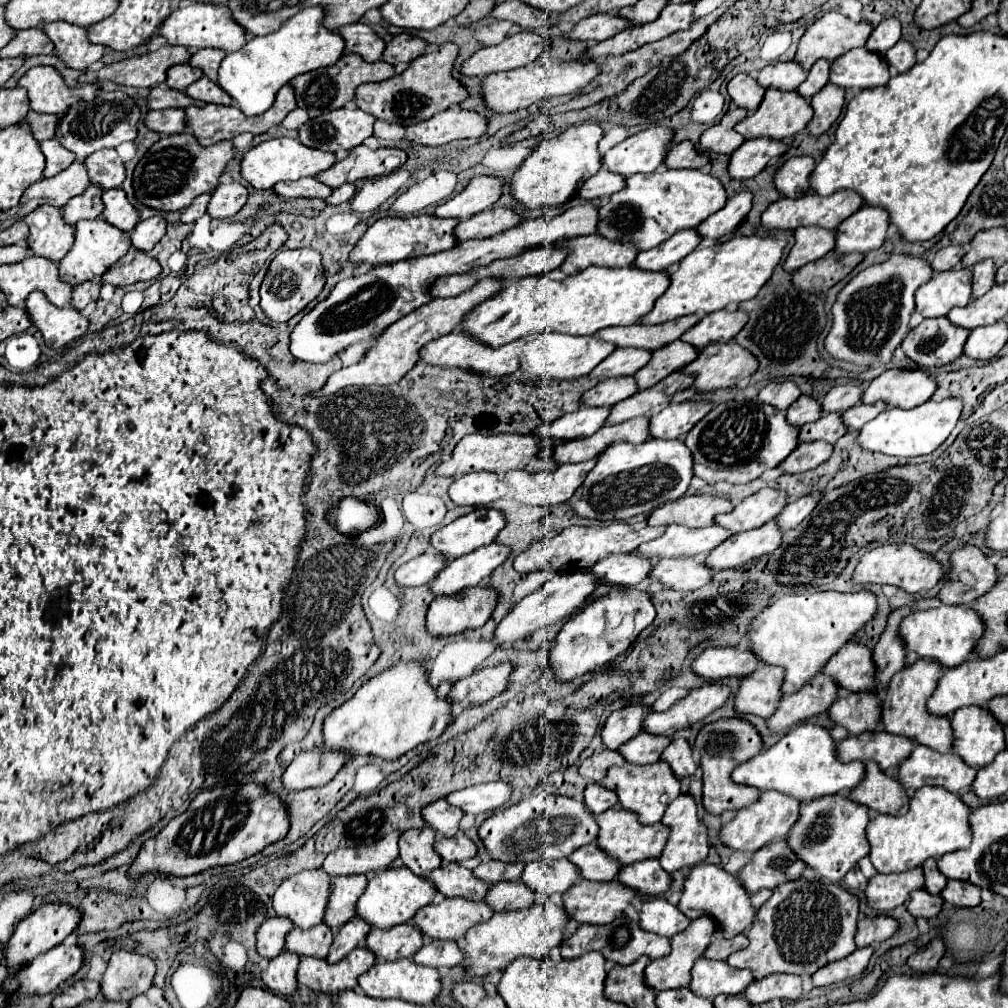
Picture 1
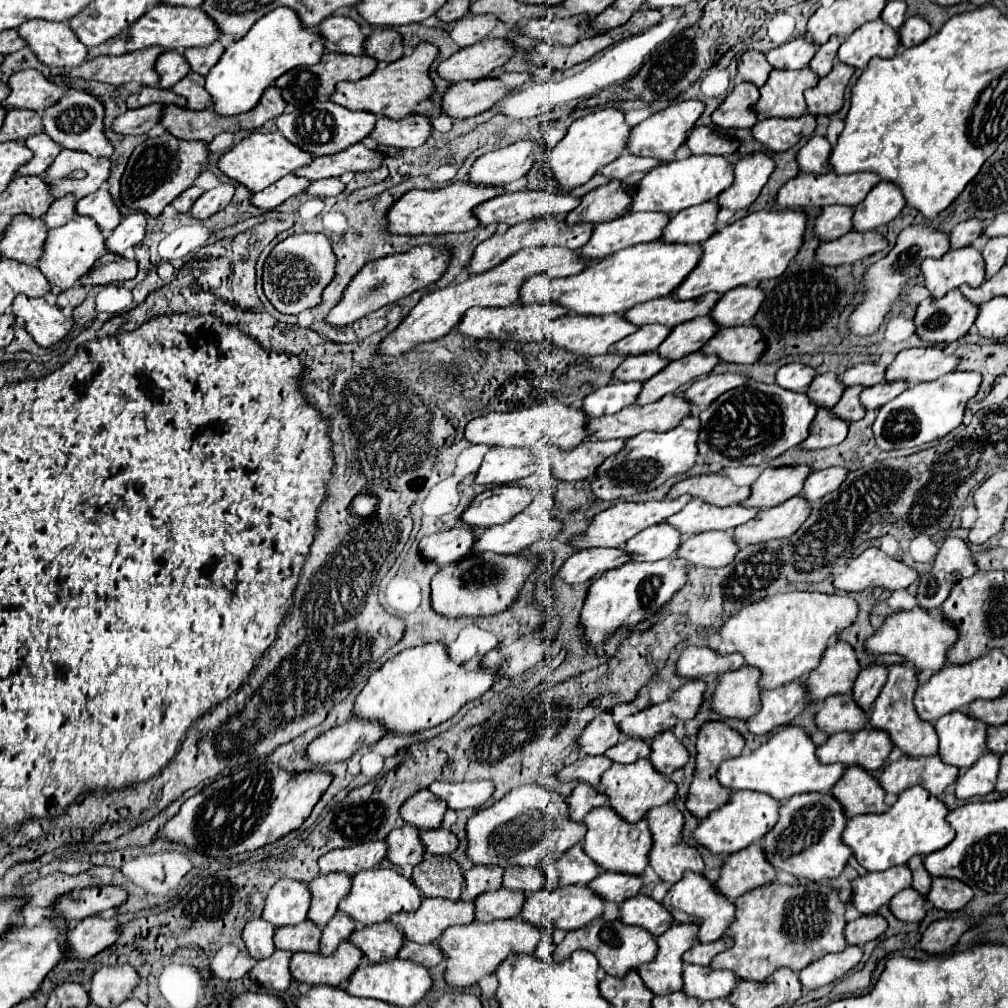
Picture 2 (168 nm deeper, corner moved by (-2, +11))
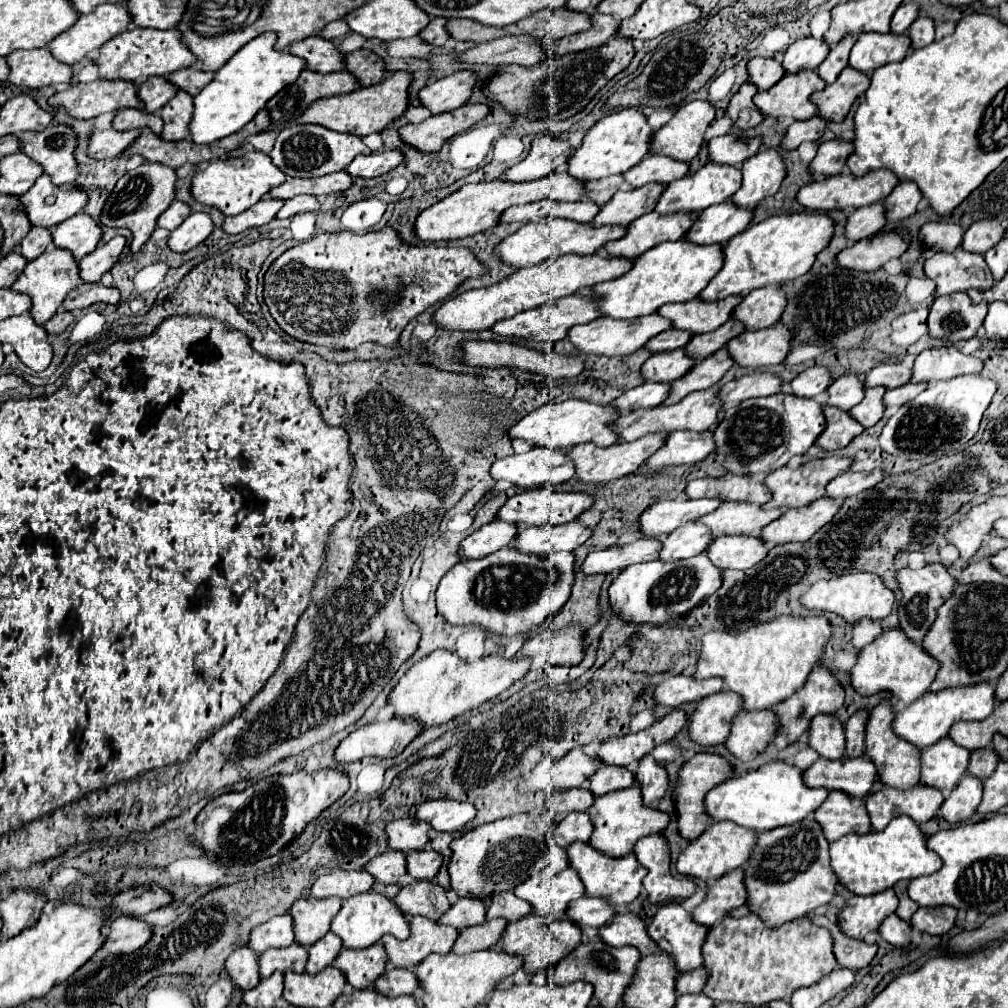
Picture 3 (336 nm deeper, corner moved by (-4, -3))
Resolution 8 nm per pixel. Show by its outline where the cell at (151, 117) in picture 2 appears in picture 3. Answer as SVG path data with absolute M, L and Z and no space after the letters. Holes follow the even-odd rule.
M114 128L96 130L90 136L88 154L96 160L118 158L132 146L132 140L136 140L136 136L140 136L140 130L124 130L124 132L118 132Z

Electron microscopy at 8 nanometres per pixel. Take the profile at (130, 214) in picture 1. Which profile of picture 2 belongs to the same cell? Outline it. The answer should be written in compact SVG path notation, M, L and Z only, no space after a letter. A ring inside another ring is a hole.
M100 188L94 194L80 198L76 202L76 214L94 218L94 222L102 230L102 234L110 234L110 230L114 230L122 220L118 206L114 204L114 200L110 198L110 192L106 188Z

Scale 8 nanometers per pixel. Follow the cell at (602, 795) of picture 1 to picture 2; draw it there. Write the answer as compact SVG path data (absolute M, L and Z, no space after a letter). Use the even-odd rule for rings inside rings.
M580 782L570 794L570 798L566 798L566 802L568 802L570 820L582 820L592 808L606 806L606 796L598 794L590 784Z

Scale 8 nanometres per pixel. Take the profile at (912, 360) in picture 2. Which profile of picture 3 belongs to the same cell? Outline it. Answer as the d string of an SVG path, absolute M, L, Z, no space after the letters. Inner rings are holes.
M954 346L924 350L916 356L910 382L938 382L952 380L964 374L978 374L982 362L974 356L966 356Z

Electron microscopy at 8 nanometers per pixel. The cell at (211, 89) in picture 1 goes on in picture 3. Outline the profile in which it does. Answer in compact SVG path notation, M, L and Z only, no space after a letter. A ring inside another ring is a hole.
M178 92L160 112L160 116L164 118L164 130L162 130L162 138L164 140L184 140L190 136L190 120L194 114L194 98L188 92Z

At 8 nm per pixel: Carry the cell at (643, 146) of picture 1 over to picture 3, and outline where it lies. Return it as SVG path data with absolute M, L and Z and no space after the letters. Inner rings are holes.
M704 100L684 104L674 114L674 118L652 136L650 154L690 162L700 152L704 130L710 126L712 120L714 120L712 104Z

